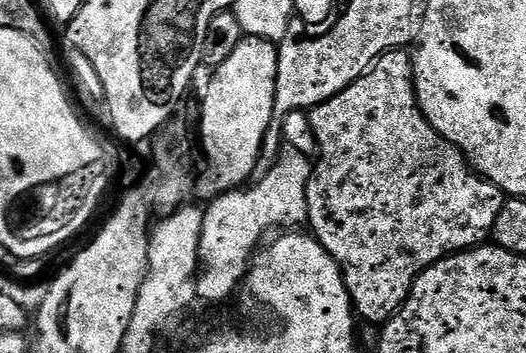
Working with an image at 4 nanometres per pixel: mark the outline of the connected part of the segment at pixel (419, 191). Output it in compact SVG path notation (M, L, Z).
M393 50L379 56L346 90L310 112L318 159L306 190L307 227L338 262L357 317L372 326L383 326L396 315L412 293L416 279L431 264L483 245L491 237L498 210L506 199L505 193L475 171L424 117L412 85L412 56L406 53Z

